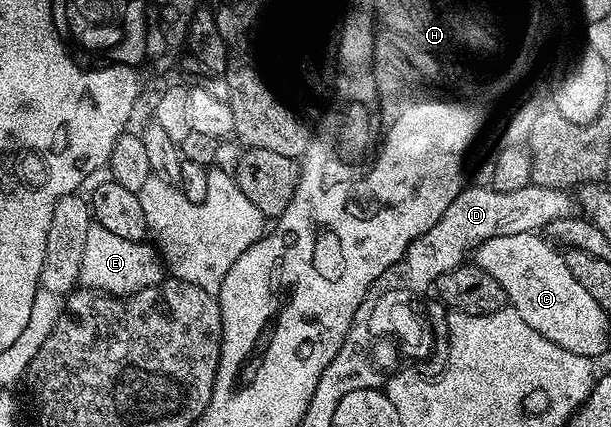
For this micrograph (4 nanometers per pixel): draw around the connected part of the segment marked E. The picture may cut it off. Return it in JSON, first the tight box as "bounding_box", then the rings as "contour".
{"bounding_box":[79,225,165,297],"contour":[[[92,225],[89,237],[85,237],[85,254],[81,257],[79,283],[84,288],[105,295],[126,297],[146,287],[157,287],[164,282],[165,267],[150,242],[134,243],[109,233],[109,229]]]}

